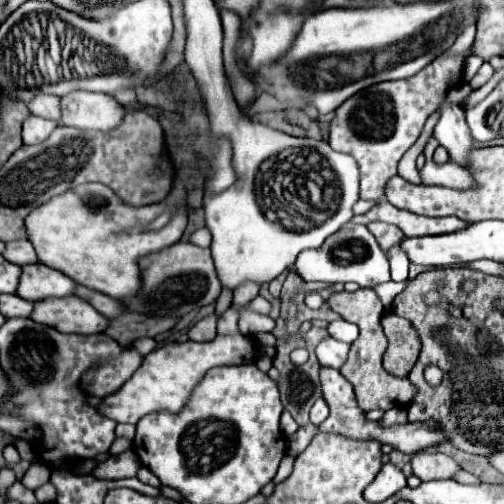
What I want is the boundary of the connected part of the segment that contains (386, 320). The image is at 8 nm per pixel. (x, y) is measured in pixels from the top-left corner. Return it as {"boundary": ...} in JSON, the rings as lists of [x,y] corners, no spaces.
{"boundary":[[[392,312],[382,318],[388,350],[384,354],[384,368],[394,376],[408,376],[420,354],[420,340],[408,320]]]}

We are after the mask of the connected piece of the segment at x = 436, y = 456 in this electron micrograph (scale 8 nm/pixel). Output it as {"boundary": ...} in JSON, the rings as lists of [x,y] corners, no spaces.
{"boundary":[[[426,450],[412,456],[412,468],[414,468],[414,474],[422,482],[452,480],[456,472],[460,470],[460,466],[450,456],[440,454],[440,452],[426,452]]]}

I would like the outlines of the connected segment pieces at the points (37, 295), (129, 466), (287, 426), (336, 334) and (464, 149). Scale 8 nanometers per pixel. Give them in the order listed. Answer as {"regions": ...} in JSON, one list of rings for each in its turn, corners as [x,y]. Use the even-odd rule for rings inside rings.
{"regions":[[[[36,262],[22,266],[22,282],[18,282],[18,296],[30,302],[50,296],[70,296],[74,292],[74,286],[74,280],[64,276],[60,270]]],[[[126,450],[126,452],[118,454],[118,456],[110,456],[108,460],[100,462],[92,470],[92,476],[100,478],[100,480],[132,478],[132,476],[136,476],[138,468],[140,468],[140,458],[132,450]]],[[[282,412],[282,418],[280,418],[280,426],[282,426],[282,432],[286,434],[286,436],[290,436],[290,434],[294,434],[296,430],[298,430],[298,424],[294,422],[294,418],[290,416],[290,412]]],[[[342,318],[332,320],[326,330],[328,330],[328,334],[330,334],[332,338],[342,340],[342,342],[348,342],[348,344],[352,344],[352,342],[358,338],[358,326],[356,326],[356,324],[350,324],[350,322],[342,320]]],[[[442,102],[440,106],[440,120],[434,128],[434,138],[448,150],[450,162],[468,168],[470,152],[474,150],[474,138],[470,134],[470,128],[466,126],[464,110],[460,106],[450,106],[448,102]]]]}

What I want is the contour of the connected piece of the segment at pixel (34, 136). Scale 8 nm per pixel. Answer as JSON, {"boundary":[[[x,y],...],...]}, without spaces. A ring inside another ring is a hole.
{"boundary":[[[30,116],[30,118],[26,118],[26,122],[22,124],[22,140],[24,140],[24,144],[44,142],[56,126],[58,126],[58,124],[56,124],[54,120]]]}

